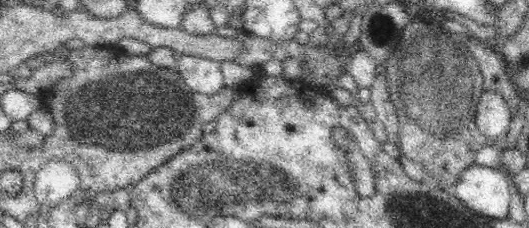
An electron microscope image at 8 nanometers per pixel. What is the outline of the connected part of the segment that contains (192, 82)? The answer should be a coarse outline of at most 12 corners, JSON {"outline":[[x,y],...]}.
{"outline":[[182,55],[176,70],[201,95],[224,88],[218,63]]}

